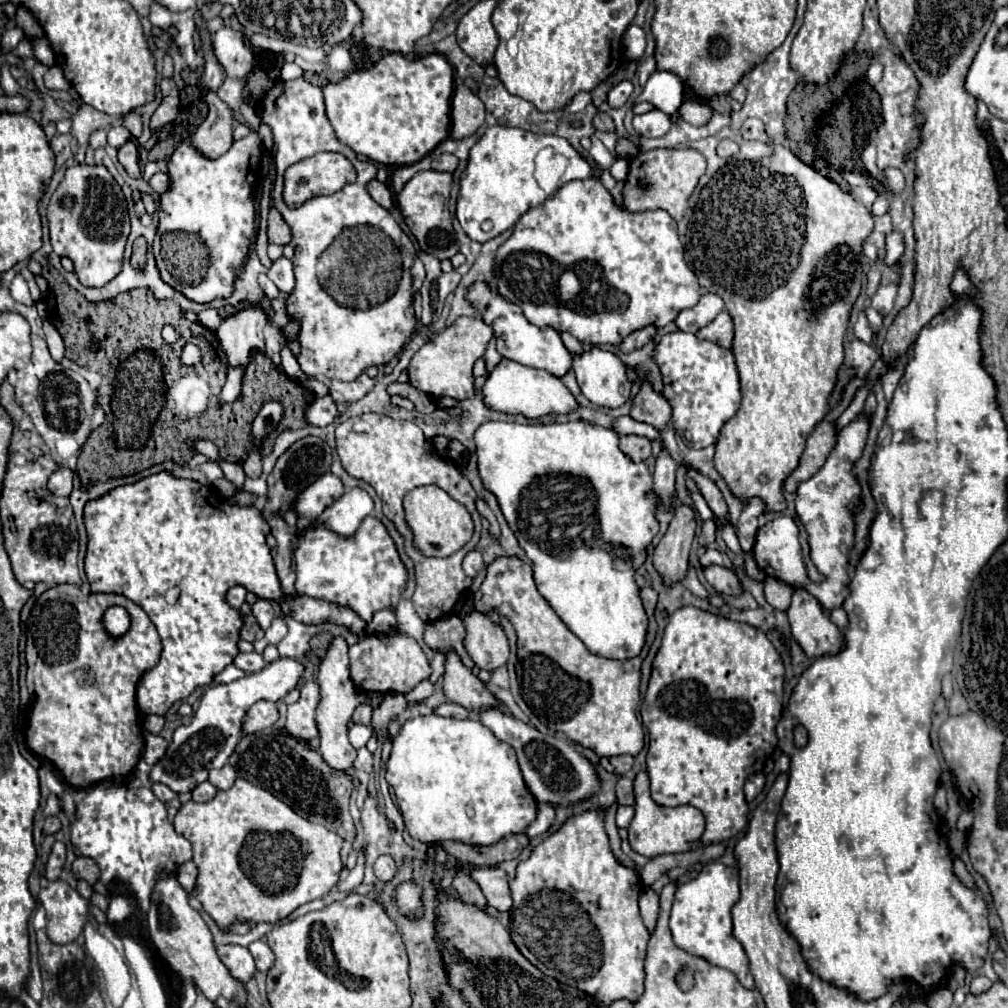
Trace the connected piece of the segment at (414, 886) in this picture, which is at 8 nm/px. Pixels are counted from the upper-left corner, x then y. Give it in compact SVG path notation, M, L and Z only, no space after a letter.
M408 879L394 887L394 901L404 917L412 919L422 915L422 887L414 879Z

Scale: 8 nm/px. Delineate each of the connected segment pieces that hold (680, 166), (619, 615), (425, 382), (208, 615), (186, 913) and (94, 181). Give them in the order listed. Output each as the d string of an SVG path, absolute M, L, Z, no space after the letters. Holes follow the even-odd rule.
M659 148L642 151L630 159L630 171L622 189L622 207L630 213L664 209L670 213L672 219L680 221L688 209L688 197L692 195L704 171L706 171L706 157L694 149ZM642 181L648 183L646 189L638 187Z
M582 419L538 425L486 421L474 433L482 485L496 495L504 519L526 551L526 557L534 563L538 591L594 655L624 661L642 651L646 637L644 623L648 619L638 597L638 585L634 583L634 569L616 571L614 557L618 549L624 549L628 557L646 557L646 549L660 525L656 519L658 497L652 489L652 473L644 461L632 461L620 449L618 439L620 435L614 429L604 429ZM562 541L590 543L574 547L572 555L562 559Z
M458 317L450 327L446 327L434 339L424 343L424 347L412 357L408 365L410 383L426 395L452 397L456 401L472 399L476 395L472 367L476 359L480 359L486 353L490 339L492 339L492 329L482 319Z
M164 471L158 475L148 475L130 485L114 487L110 493L86 503L84 523L88 531L88 551L84 567L92 591L120 593L132 599L146 611L162 637L160 663L144 673L136 693L138 707L144 715L166 715L174 701L186 699L196 687L208 685L214 675L218 675L226 665L234 661L234 657L238 655L244 615L240 609L234 609L226 601L226 593L236 585L246 587L258 597L280 601L282 613L296 617L296 621L300 623L320 623L324 619L330 619L334 623L352 627L354 633L364 633L366 629L366 623L352 609L330 605L326 601L318 601L300 593L284 595L270 549L266 545L268 525L261 511L253 506L236 511L216 509L212 503L212 489L194 479L180 479Z
M174 875L160 877L160 881L154 887L152 893L152 905L146 915L150 939L156 945L160 957L182 977L190 979L194 987L198 987L206 999L216 1001L218 997L224 997L228 1001L238 1003L240 1007L246 1007L248 1003L248 991L246 985L230 975L230 971L224 967L220 957L216 955L216 947L212 943L212 933L198 911L194 911L188 905L188 893L180 887Z
M74 165L66 171L58 189L48 205L48 229L54 253L70 257L74 273L86 287L104 287L122 269L124 245L130 233L130 219L124 193L104 165ZM62 195L72 195L74 207L64 209L60 205Z

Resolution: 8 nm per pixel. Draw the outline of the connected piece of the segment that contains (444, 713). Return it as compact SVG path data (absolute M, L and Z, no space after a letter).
M444 703L444 705L438 705L438 707L434 709L434 713L440 715L440 717L454 717L454 719L466 719L466 717L470 715L466 709L462 709L462 707L456 705L456 703Z

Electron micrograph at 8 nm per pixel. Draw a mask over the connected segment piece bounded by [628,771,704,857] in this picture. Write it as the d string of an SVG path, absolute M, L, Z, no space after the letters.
M640 771L634 779L634 819L628 827L628 841L630 847L646 857L656 857L664 853L682 853L692 847L694 841L700 839L704 833L704 815L700 809L692 805L680 805L680 807L662 807L652 801L650 797L650 779L646 771Z

